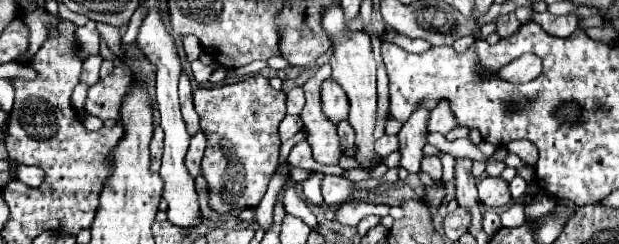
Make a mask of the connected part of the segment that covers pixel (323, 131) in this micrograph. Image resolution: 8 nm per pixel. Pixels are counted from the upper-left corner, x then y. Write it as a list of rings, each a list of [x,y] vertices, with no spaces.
[[[325,63],[303,85],[306,103],[301,111],[301,119],[307,129],[307,143],[311,145],[313,159],[321,165],[337,165],[343,155],[337,125],[329,123],[329,119],[325,119],[325,113],[321,113],[321,84],[331,74],[331,65]]]

